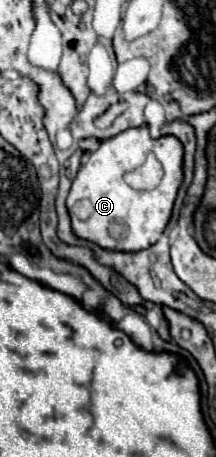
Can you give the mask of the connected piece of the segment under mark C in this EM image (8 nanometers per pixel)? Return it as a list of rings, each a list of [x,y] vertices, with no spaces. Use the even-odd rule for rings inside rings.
[[[147,126],[129,128],[105,142],[89,154],[89,160],[79,168],[71,192],[67,196],[67,210],[71,216],[71,228],[75,236],[89,240],[105,250],[113,252],[139,252],[149,248],[163,234],[173,202],[177,198],[179,184],[183,180],[183,146],[173,136],[161,136],[153,140]],[[153,152],[161,160],[165,176],[155,190],[139,192],[125,184],[123,176],[141,166],[145,156]]]

